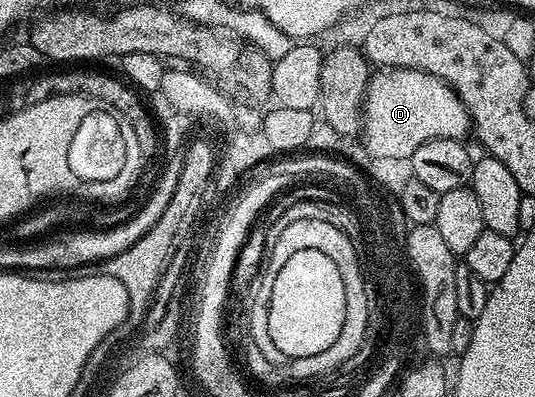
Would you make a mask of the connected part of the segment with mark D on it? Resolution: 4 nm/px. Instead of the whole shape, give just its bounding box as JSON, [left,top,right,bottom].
[359,68,471,158]

